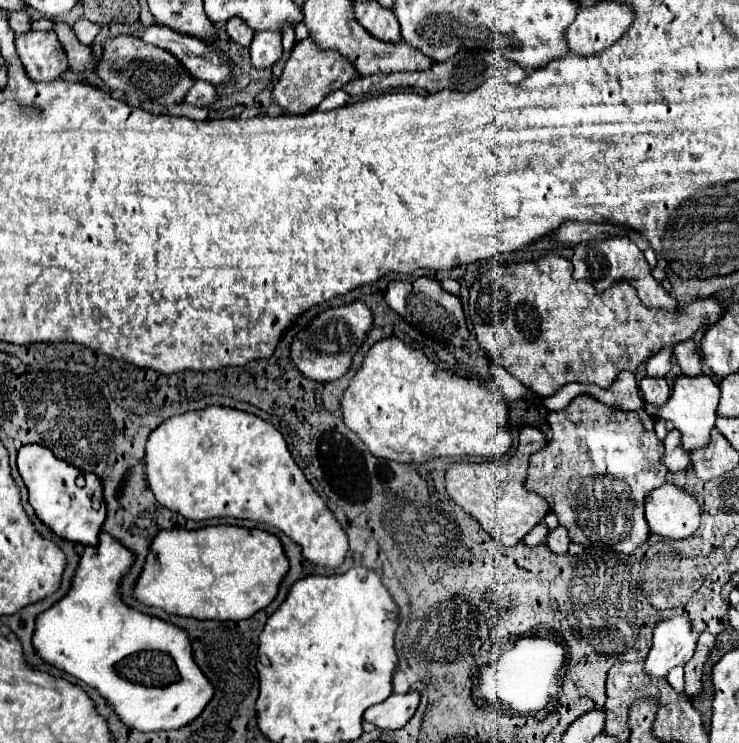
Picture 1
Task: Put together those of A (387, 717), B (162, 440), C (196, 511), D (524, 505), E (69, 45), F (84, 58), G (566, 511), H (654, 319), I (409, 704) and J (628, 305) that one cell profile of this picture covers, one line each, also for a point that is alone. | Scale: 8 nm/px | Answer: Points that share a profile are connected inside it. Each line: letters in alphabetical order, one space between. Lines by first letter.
A I
B C
D
E F
G
H J

